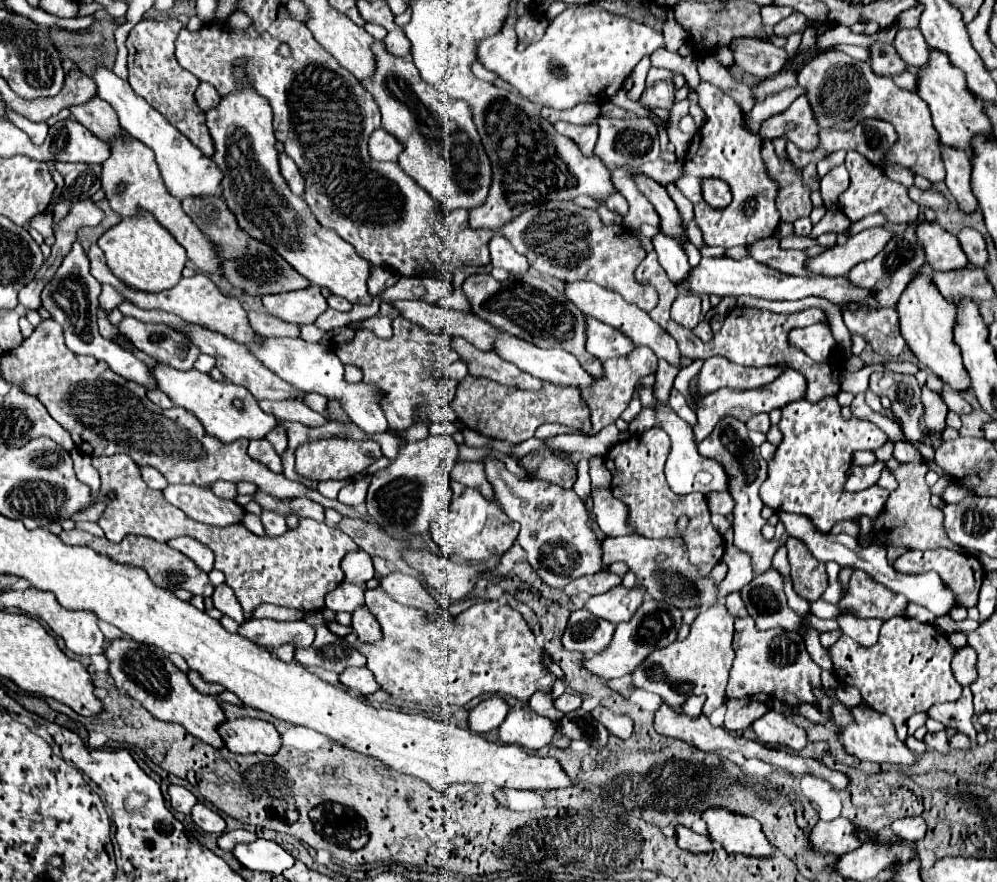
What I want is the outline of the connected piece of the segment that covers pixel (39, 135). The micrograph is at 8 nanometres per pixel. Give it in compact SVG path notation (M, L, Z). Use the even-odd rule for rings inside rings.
M11 110L6 113L6 118L18 128L22 129L35 145L40 146L44 143L49 131L49 126L45 122L31 122Z

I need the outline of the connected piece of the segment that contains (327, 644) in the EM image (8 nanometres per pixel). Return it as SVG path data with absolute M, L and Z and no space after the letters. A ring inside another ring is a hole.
M324 623L316 629L312 647L306 651L296 651L294 661L304 667L322 667L334 673L340 673L346 667L366 667L366 657L346 639L332 635Z

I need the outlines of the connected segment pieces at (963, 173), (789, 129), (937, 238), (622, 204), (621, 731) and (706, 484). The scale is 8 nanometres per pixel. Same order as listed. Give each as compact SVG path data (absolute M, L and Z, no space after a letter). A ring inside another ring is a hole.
M940 143L940 153L946 167L946 185L950 193L956 197L958 205L964 211L974 211L978 203L970 189L970 157L966 155L966 151L944 143Z
M798 97L784 113L774 115L770 121L762 121L758 135L762 139L786 137L802 151L814 149L818 145L818 125L814 123L806 97Z
M922 221L916 225L916 237L924 247L926 261L936 271L952 271L968 265L968 259L958 239L942 229L936 221Z
M612 195L608 201L606 201L606 207L612 209L614 213L618 213L620 217L626 217L628 215L628 203L622 195Z
M598 705L596 709L592 709L592 717L598 719L612 735L620 737L620 739L628 739L632 735L632 719L626 715L614 715L610 709Z
M636 385L636 395L638 395L638 399L642 401L644 407L652 407L652 409L654 409L656 427L664 429L664 431L668 433L668 437L670 437L672 447L670 447L670 455L668 455L666 467L664 467L668 487L670 487L674 493L690 493L690 491L700 491L700 493L708 493L708 491L728 491L730 479L728 479L726 471L722 469L720 463L716 463L716 459L708 459L708 457L702 457L702 455L698 453L692 427L690 427L686 421L682 421L664 401L656 399L652 387Z

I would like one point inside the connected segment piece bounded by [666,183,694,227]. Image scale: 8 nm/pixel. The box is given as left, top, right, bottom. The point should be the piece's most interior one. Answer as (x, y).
(684, 206)

